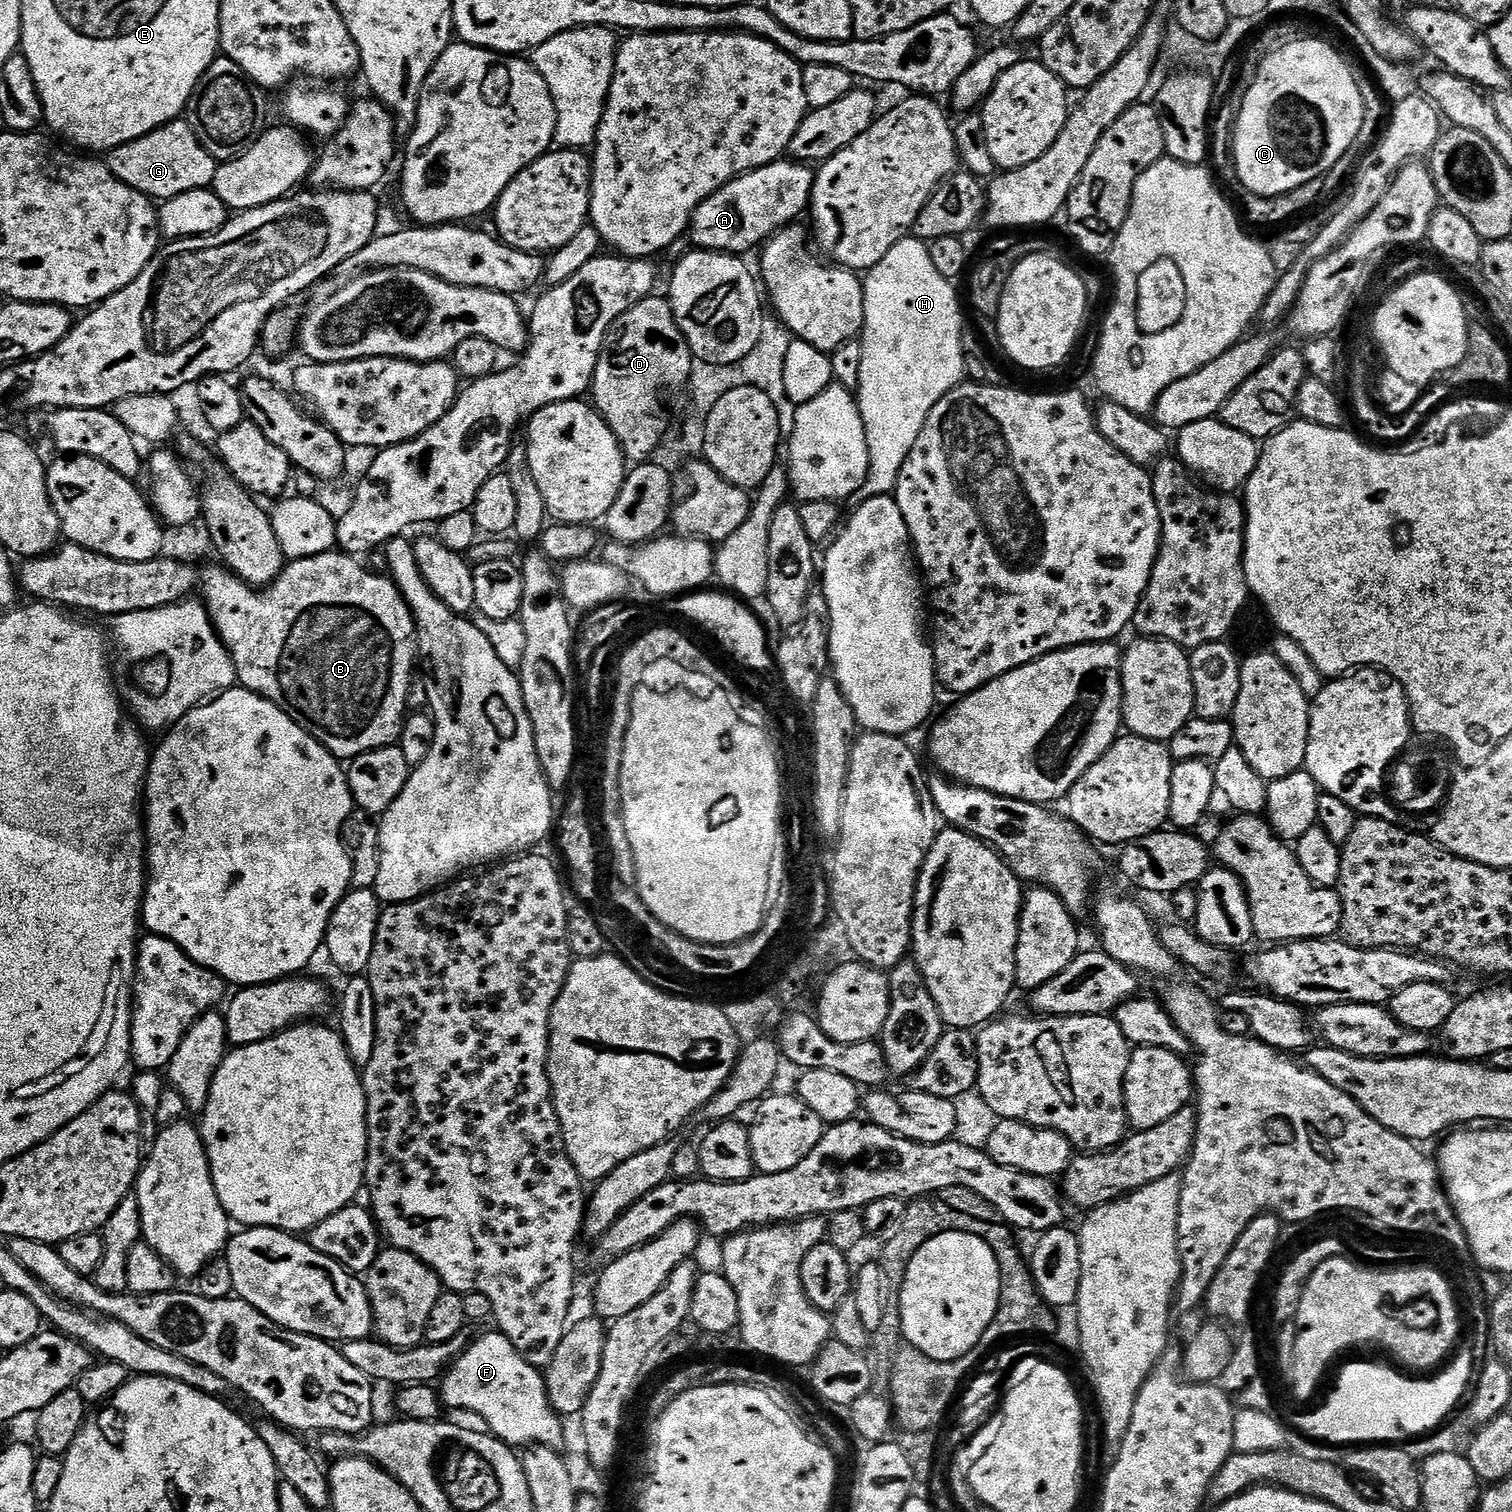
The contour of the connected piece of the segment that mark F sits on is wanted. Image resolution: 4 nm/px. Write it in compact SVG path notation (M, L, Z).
M491 1331L477 1340L473 1339L445 1371L442 1377L443 1403L447 1407L449 1404L452 1408L481 1416L485 1424L483 1427L513 1449L520 1450L533 1444L563 1449L566 1424L548 1401L545 1373L526 1359L503 1332Z

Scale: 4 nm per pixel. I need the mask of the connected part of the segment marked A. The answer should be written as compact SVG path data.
M781 158L736 176L697 206L690 225L690 237L696 243L693 245L706 252L726 252L730 256L755 253L771 236L797 223L800 215L809 211L815 181L816 172L809 165L791 158Z

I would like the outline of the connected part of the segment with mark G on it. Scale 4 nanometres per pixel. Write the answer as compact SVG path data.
M184 118L171 120L164 127L134 142L113 148L107 153L106 163L122 183L156 202L169 200L190 190L211 188L218 167L218 161L204 149L202 142L198 142L194 130Z

